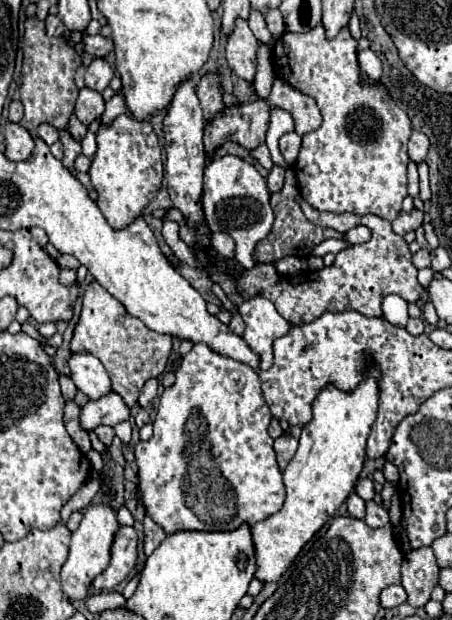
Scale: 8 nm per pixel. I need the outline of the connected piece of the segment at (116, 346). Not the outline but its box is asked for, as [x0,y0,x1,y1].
[70,280,172,406]

